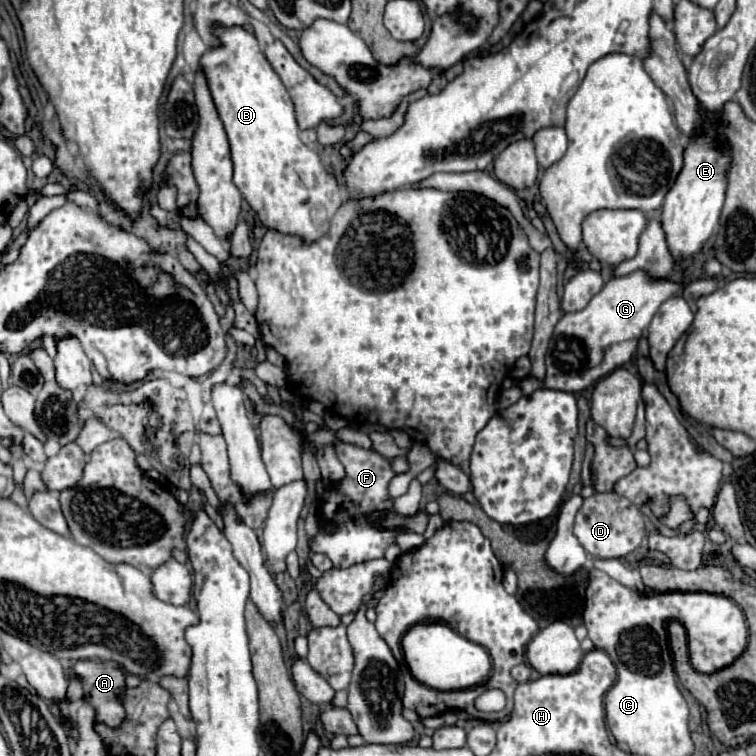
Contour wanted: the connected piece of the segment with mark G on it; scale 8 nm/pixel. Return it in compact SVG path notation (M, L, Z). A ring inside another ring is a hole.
M642 270L630 276L612 278L604 290L588 302L584 310L564 314L558 320L546 352L544 386L550 390L580 392L594 384L598 378L626 364L636 350L642 330L650 324L662 300L668 300L678 290L680 284L670 280L652 280Z

